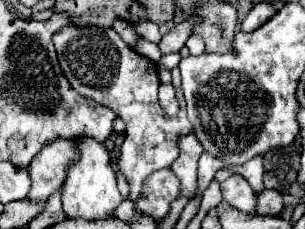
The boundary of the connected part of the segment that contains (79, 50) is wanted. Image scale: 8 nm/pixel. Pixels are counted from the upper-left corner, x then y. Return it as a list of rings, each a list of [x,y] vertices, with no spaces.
[[[64,26],[54,36],[54,46],[58,52],[60,66],[64,70],[64,76],[68,78],[70,86],[94,102],[104,104],[106,108],[114,110],[126,124],[128,134],[122,144],[122,156],[118,162],[118,168],[124,172],[130,184],[130,200],[140,194],[140,186],[144,184],[146,174],[152,174],[152,170],[170,168],[172,162],[178,158],[178,138],[192,132],[192,124],[186,116],[186,110],[182,108],[180,116],[166,116],[158,104],[158,68],[152,60],[140,56],[134,52],[128,44],[122,42],[122,38],[112,30],[102,28],[76,28],[76,26]]]

